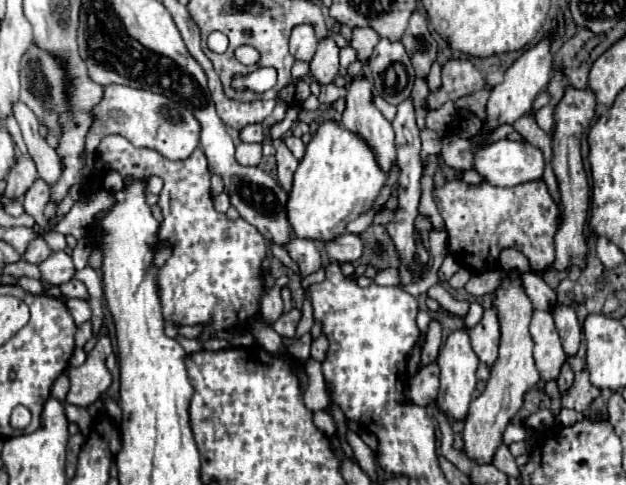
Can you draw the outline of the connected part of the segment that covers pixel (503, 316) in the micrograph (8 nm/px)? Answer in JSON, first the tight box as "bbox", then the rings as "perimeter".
{"bbox":[463,279,541,463],"perimeter":[[[517,279],[505,281],[495,291],[495,309],[501,325],[499,357],[491,367],[491,375],[485,383],[485,391],[471,403],[469,413],[465,417],[465,429],[463,429],[465,451],[477,463],[491,463],[495,449],[501,445],[501,435],[505,427],[519,413],[527,391],[531,391],[541,379],[539,369],[535,367],[535,361],[533,361],[533,341],[529,335],[529,321],[531,321],[533,307]]]}

